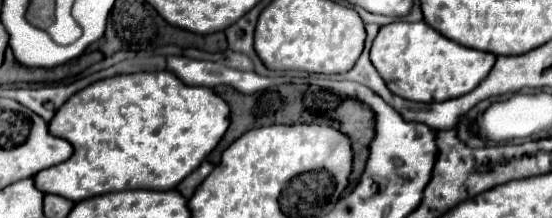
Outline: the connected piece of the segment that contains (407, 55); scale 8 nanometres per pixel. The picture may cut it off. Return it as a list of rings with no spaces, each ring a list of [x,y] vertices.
[[[395,21],[379,29],[373,47],[371,63],[383,75],[387,87],[405,99],[419,99],[423,103],[447,101],[473,91],[493,69],[495,55],[463,47],[443,35],[439,35],[425,21],[403,23]]]

